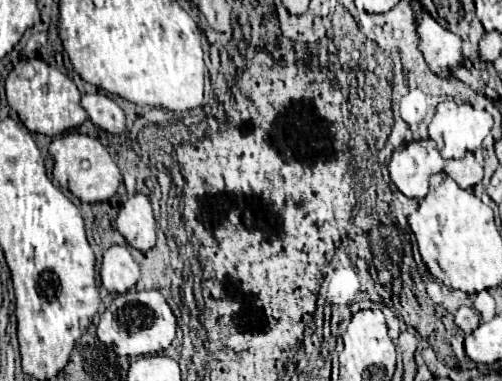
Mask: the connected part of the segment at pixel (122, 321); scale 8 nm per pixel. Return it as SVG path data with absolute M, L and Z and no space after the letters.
M131 290L127 294L119 294L111 302L111 306L101 314L97 336L107 348L115 350L115 354L119 356L141 356L167 350L175 340L175 330L177 320L159 290Z

